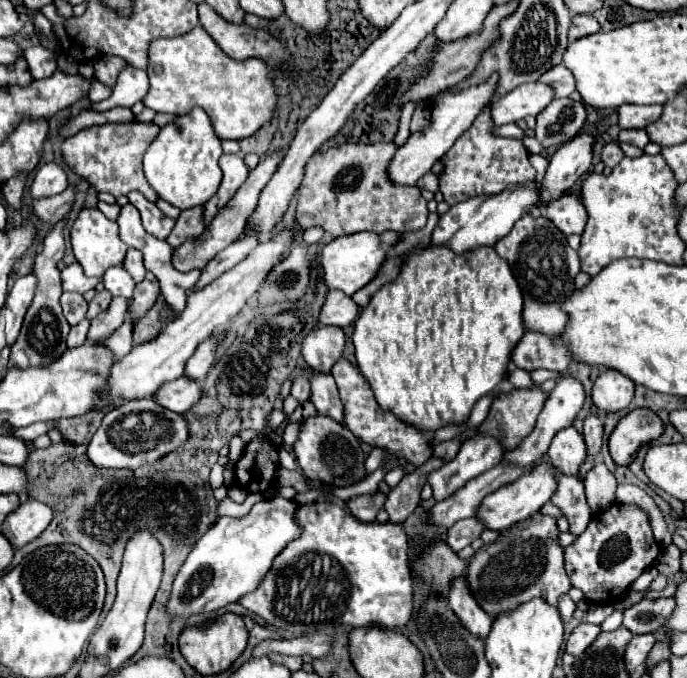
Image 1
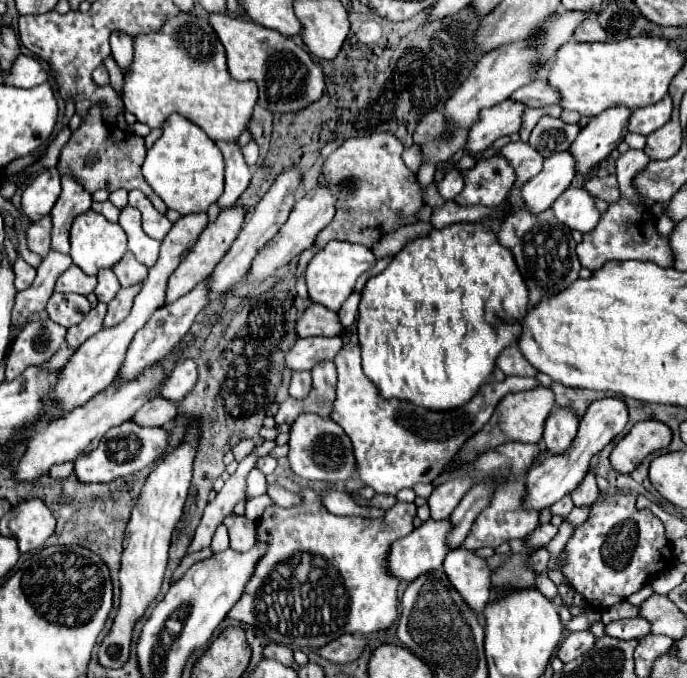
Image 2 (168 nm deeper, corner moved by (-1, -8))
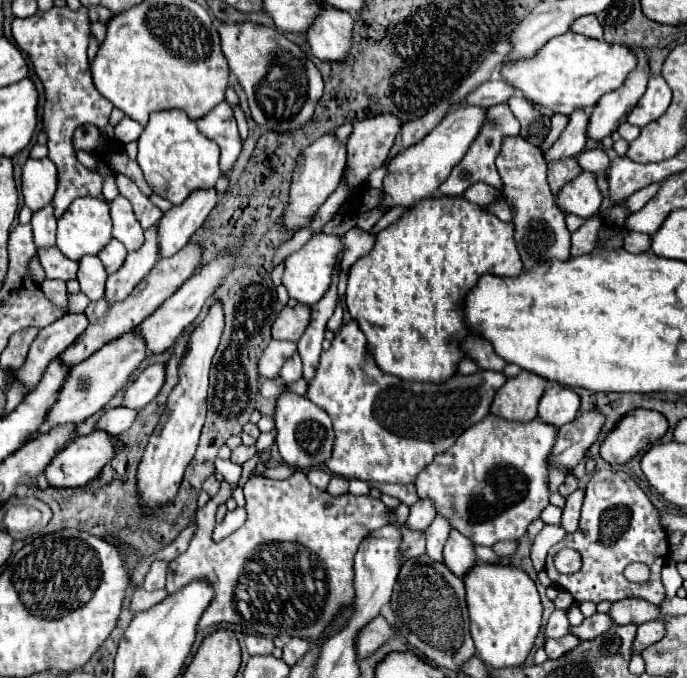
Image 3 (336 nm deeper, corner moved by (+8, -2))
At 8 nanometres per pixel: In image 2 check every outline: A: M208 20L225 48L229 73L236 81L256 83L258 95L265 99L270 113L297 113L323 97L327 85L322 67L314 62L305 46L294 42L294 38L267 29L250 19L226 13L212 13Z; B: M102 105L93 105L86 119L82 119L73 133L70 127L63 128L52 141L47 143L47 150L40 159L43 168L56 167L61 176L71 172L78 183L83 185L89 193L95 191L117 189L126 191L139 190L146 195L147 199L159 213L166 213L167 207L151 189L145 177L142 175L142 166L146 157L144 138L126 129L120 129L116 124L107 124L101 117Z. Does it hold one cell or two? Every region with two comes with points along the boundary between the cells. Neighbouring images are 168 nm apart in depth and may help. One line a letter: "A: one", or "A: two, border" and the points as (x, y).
A: one
B: two, border (72, 133), (61, 148), (56, 166)

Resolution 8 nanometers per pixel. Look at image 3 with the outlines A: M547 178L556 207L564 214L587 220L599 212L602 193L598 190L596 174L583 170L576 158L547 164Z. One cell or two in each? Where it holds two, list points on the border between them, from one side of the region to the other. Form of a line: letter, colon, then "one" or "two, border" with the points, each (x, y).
A: two, border (583, 170), (567, 182), (555, 196)

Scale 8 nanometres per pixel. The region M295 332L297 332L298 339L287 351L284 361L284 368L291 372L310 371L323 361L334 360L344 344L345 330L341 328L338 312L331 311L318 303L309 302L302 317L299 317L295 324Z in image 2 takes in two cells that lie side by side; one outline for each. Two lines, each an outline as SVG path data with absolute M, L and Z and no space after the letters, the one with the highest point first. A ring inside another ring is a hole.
M309 302L302 317L299 317L295 324L295 332L298 338L336 337L343 336L345 330L341 328L338 312L331 311L324 305Z
M343 336L298 338L287 351L284 368L294 371L310 371L323 361L335 359L343 347Z

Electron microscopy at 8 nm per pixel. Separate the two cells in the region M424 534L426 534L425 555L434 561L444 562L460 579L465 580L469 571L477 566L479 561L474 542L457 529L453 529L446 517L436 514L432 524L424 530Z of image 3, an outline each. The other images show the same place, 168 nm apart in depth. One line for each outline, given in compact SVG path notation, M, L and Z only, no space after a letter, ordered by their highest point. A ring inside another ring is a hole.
M436 514L432 524L424 530L424 534L426 534L425 555L430 556L434 561L443 562L444 544L450 538L452 530L453 526L449 519Z
M457 529L452 530L450 538L444 544L443 562L462 580L465 580L469 571L479 562L474 545L471 539L462 535Z

